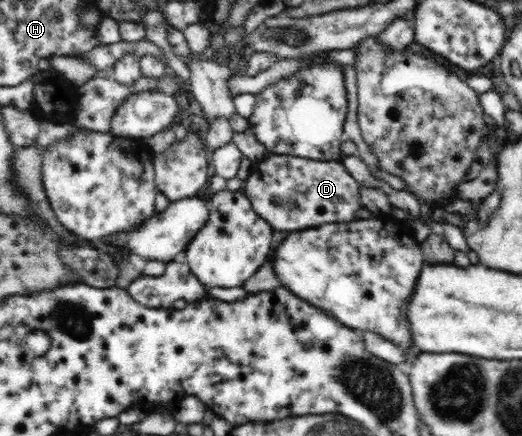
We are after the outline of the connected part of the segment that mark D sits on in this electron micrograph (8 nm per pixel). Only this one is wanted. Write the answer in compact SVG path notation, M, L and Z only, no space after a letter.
M268 153L265 160L251 165L250 175L243 180L243 194L247 195L255 212L265 219L273 230L290 232L318 227L325 223L342 223L357 219L355 212L361 209L360 192L362 187L347 169L343 162L311 160L285 154Z

